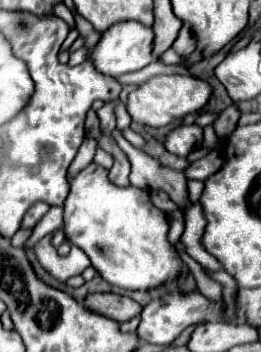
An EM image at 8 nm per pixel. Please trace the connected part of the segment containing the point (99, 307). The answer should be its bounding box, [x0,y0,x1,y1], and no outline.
[83,293,143,323]

